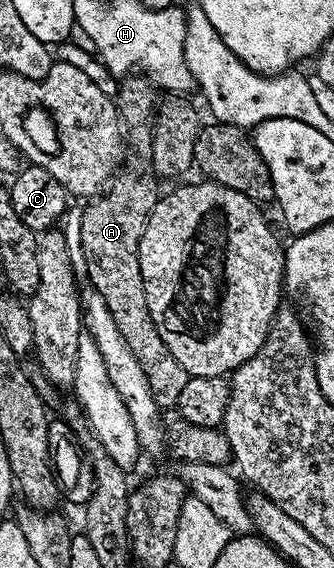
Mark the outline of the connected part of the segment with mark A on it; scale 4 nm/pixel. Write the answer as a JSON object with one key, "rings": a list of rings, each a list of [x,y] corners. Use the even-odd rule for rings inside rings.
{"rings":[[[125,76],[120,79],[115,95],[117,112],[123,127],[123,138],[127,143],[127,153],[120,163],[119,169],[107,183],[107,189],[98,193],[96,197],[88,203],[89,206],[81,214],[81,254],[85,257],[85,270],[89,273],[89,282],[92,289],[99,296],[103,296],[103,304],[111,312],[123,340],[127,342],[127,348],[135,354],[135,360],[143,368],[147,376],[147,384],[153,395],[157,397],[158,407],[176,407],[179,400],[179,392],[189,380],[189,374],[171,356],[167,344],[163,344],[163,336],[155,328],[151,320],[151,312],[147,308],[147,292],[143,292],[143,276],[139,272],[139,240],[143,236],[143,228],[149,219],[149,213],[155,208],[159,197],[157,190],[158,175],[153,168],[153,115],[155,113],[155,97],[153,90],[155,86],[149,78],[145,76]]]}

